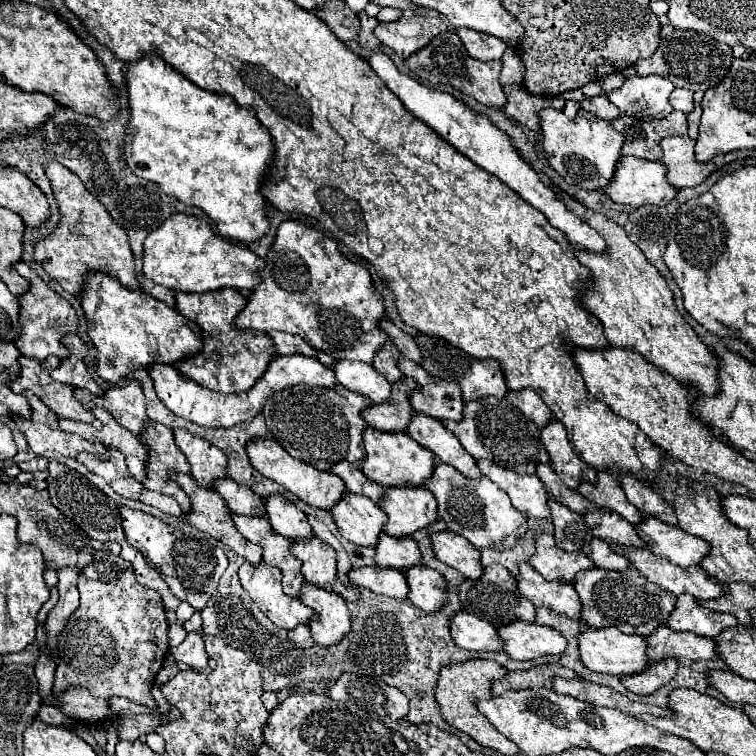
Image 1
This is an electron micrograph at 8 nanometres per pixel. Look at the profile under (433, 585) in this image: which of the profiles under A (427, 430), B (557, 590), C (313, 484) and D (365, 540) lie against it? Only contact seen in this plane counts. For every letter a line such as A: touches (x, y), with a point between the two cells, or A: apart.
A: apart
B: apart
C: apart
D: apart

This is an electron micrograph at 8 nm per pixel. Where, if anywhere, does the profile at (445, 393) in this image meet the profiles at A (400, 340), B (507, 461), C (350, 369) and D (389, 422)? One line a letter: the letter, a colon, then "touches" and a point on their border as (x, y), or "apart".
A: touches (411, 359)
B: touches (461, 416)
C: apart
D: touches (413, 390)

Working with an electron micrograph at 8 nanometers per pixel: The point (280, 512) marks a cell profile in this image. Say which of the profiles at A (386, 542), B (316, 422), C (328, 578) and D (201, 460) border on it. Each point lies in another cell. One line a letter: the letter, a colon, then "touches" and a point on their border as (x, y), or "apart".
A: apart
B: apart
C: touches (302, 540)
D: apart

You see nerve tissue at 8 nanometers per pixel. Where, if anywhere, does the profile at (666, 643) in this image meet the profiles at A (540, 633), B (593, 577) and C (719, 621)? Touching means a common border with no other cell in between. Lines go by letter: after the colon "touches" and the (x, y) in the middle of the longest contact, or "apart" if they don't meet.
A: apart
B: touches (656, 629)
C: touches (690, 632)

